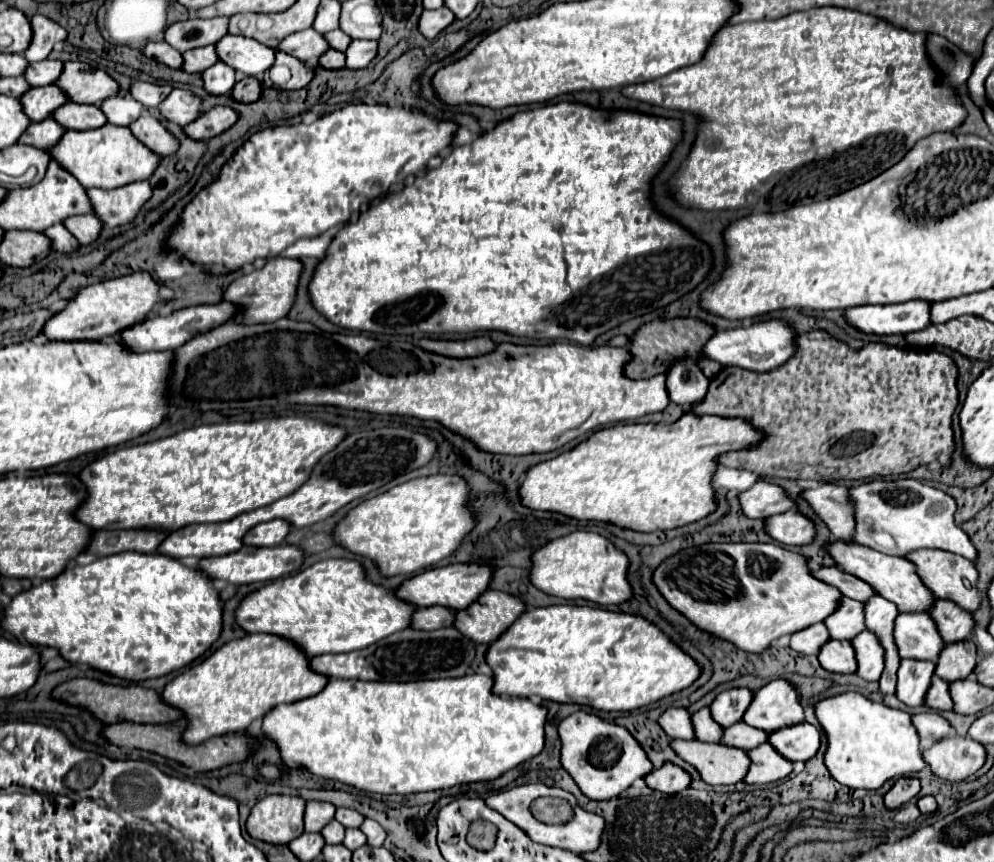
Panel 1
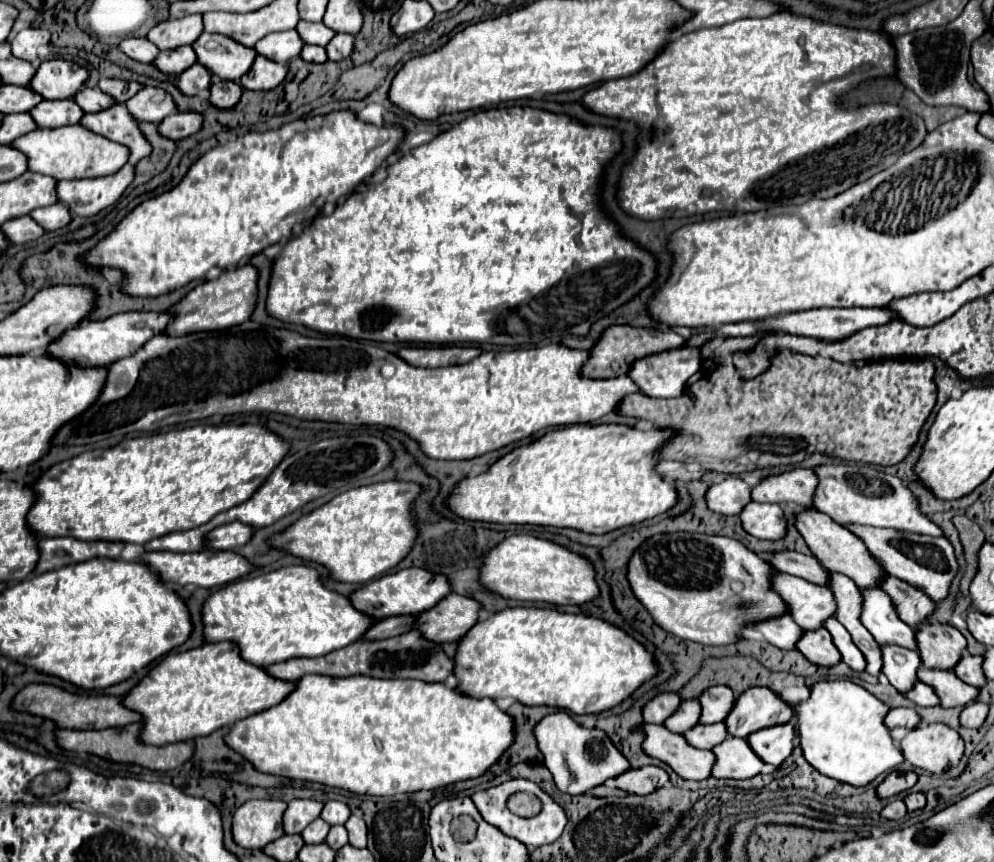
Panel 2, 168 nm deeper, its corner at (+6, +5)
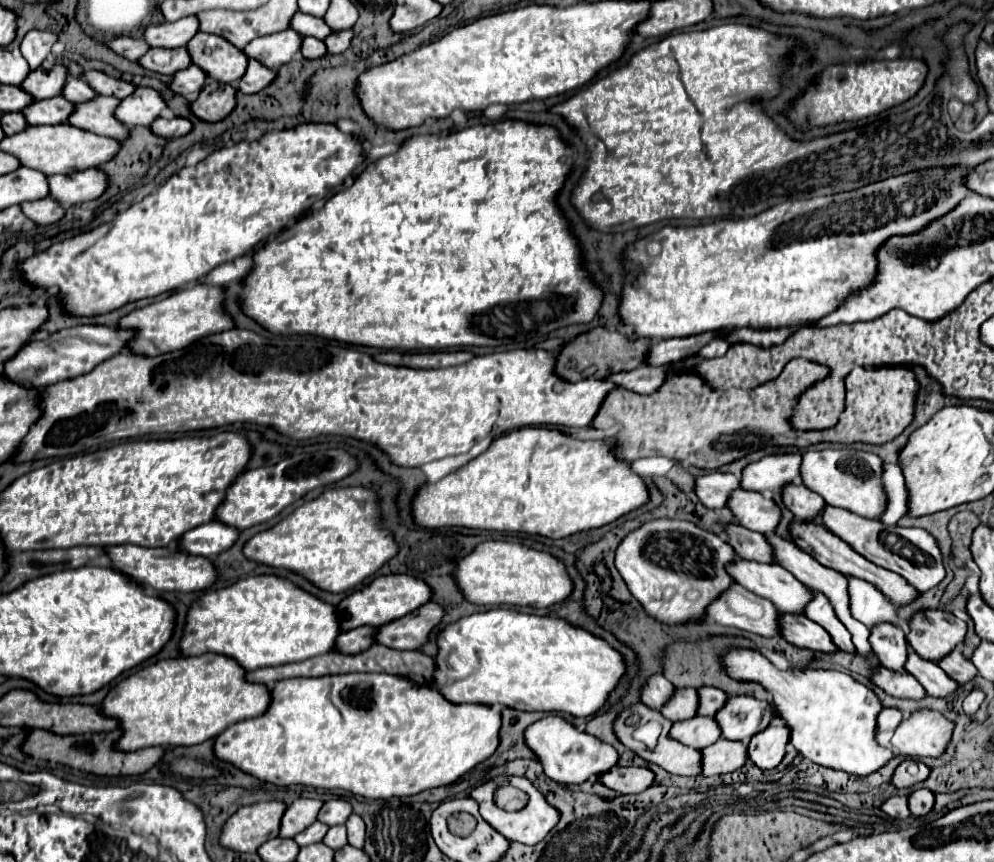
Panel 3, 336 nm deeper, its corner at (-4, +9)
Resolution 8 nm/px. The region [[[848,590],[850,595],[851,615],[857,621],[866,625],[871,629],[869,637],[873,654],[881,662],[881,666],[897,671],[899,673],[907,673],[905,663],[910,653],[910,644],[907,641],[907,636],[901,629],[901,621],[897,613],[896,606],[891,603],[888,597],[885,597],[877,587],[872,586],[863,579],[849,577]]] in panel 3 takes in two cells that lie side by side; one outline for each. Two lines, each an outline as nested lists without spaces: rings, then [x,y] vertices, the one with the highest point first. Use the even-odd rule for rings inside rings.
[[[856,577],[849,578],[851,615],[857,621],[869,629],[883,623],[896,624],[896,627],[901,628],[896,606],[888,597],[885,597],[877,587],[872,586],[872,583]]]
[[[883,623],[871,628],[871,648],[881,666],[891,671],[907,673],[905,663],[910,653],[910,644],[906,634],[896,624]]]

